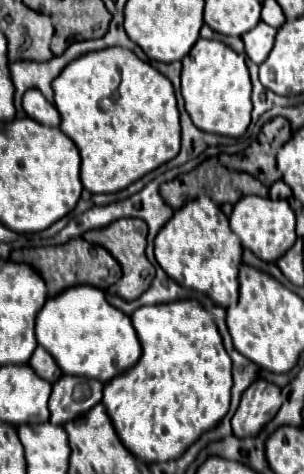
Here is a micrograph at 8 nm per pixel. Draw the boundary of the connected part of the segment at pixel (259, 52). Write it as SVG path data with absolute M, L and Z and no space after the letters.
M258 23L250 33L242 35L242 41L246 45L246 55L256 63L264 63L264 59L268 57L268 53L274 47L274 37L276 37L276 29L266 25L266 23Z

